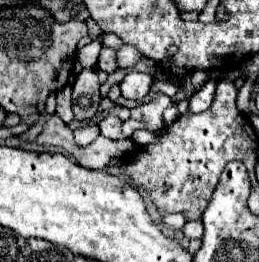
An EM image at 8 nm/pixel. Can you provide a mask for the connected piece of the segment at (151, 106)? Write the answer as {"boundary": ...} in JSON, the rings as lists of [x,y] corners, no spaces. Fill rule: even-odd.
{"boundary":[[[156,93],[152,101],[134,107],[132,109],[132,117],[122,125],[124,137],[130,137],[136,129],[148,129],[152,133],[160,131],[164,127],[162,113],[164,113],[164,109],[168,105],[172,105],[172,99],[166,97],[166,95],[162,95],[162,93]]]}

